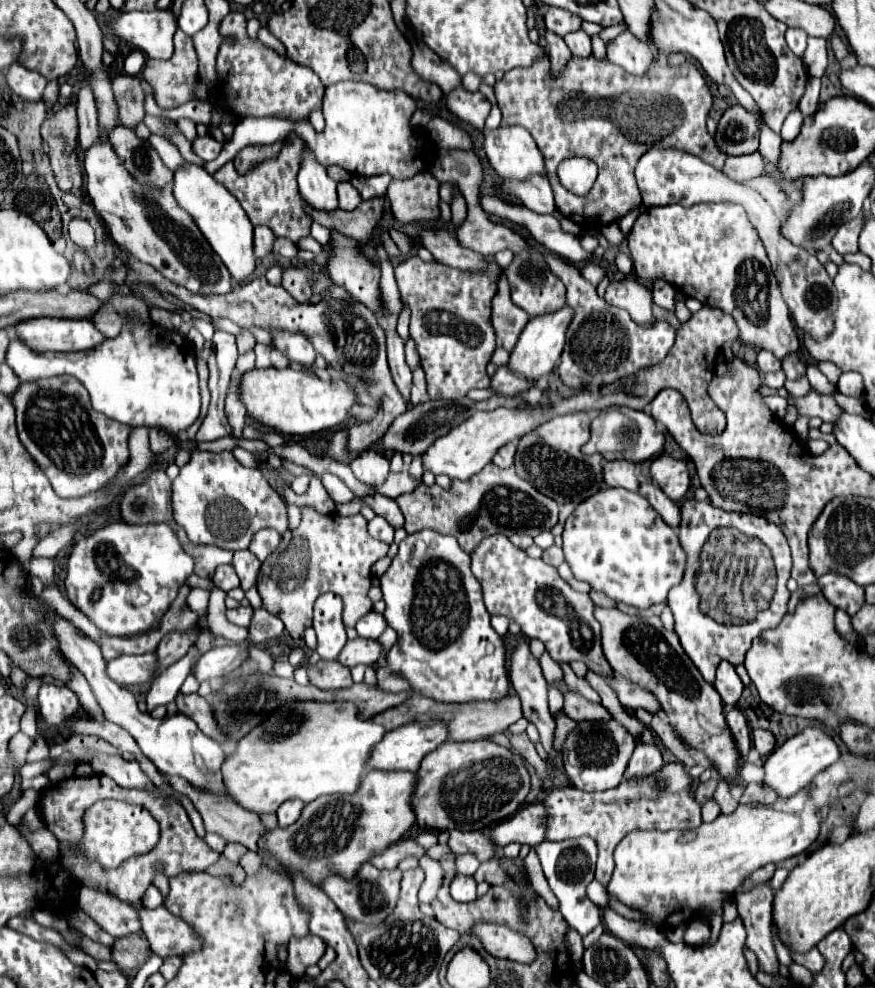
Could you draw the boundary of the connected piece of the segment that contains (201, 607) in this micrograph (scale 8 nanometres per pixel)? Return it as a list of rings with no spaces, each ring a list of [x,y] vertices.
[[[195,587],[195,589],[189,593],[189,597],[187,597],[189,607],[195,609],[199,615],[207,613],[207,601],[209,601],[209,591],[199,589],[199,587]]]

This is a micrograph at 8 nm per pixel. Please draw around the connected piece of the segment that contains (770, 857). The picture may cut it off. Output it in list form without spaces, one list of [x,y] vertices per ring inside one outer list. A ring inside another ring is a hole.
[[[811,787],[803,789],[801,793],[797,793],[795,797],[787,799],[787,801],[777,799],[771,807],[763,807],[763,805],[753,805],[753,807],[751,807],[751,805],[739,805],[735,813],[731,813],[731,815],[719,815],[715,821],[703,823],[703,825],[697,827],[697,829],[685,829],[685,831],[633,831],[633,833],[625,835],[625,839],[623,839],[623,841],[617,845],[617,849],[615,849],[615,871],[613,871],[613,877],[611,877],[609,885],[607,885],[607,889],[609,889],[613,895],[617,895],[617,899],[619,899],[621,903],[625,903],[627,907],[645,913],[645,921],[643,921],[643,923],[657,923],[657,925],[667,925],[667,923],[669,923],[669,925],[679,925],[679,923],[691,921],[691,919],[693,919],[695,915],[699,915],[699,913],[707,913],[707,915],[709,915],[711,933],[713,933],[713,937],[715,937],[715,935],[721,931],[721,925],[723,925],[723,901],[735,893],[735,887],[747,877],[747,873],[751,873],[751,871],[755,871],[755,869],[759,869],[759,867],[763,867],[763,865],[767,865],[767,863],[779,863],[779,861],[785,861],[787,857],[799,855],[799,853],[803,853],[803,851],[817,839],[817,833],[819,833],[819,827],[821,827],[821,813],[819,813],[817,807],[813,807],[813,803],[811,803],[811,799],[809,799],[809,789],[811,789]]]

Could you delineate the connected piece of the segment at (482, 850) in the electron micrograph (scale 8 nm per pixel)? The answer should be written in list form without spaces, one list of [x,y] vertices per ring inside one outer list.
[[[453,829],[449,833],[451,833],[449,847],[455,855],[473,853],[481,863],[497,855],[497,849],[493,847],[493,843],[489,843],[489,835],[485,835],[483,831],[455,831]]]

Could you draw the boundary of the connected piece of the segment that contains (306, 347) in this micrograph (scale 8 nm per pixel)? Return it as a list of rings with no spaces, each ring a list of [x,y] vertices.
[[[269,329],[269,333],[273,335],[275,347],[293,363],[303,365],[305,369],[313,371],[313,363],[315,363],[315,349],[311,343],[307,343],[305,337],[297,335],[297,333],[287,333],[287,331],[279,331],[279,329]]]

